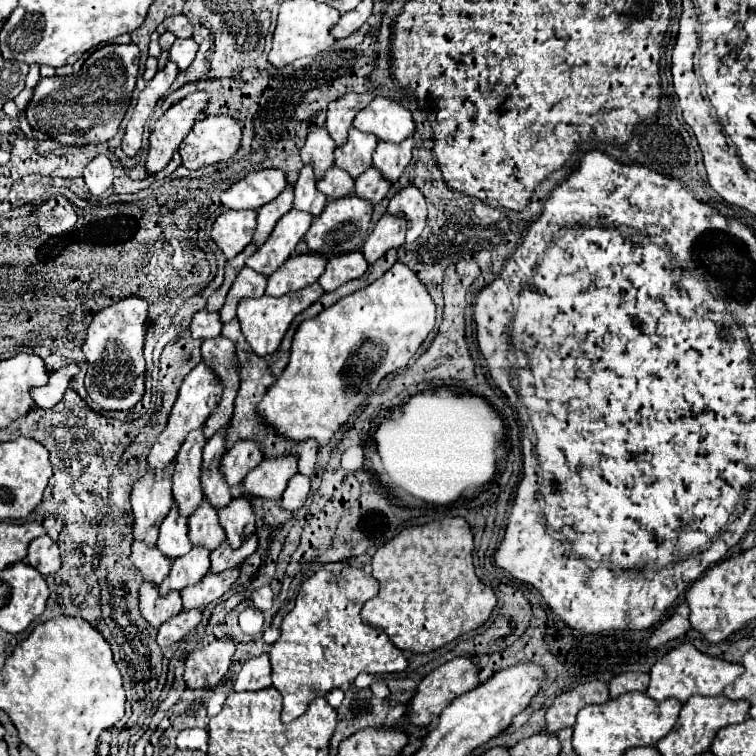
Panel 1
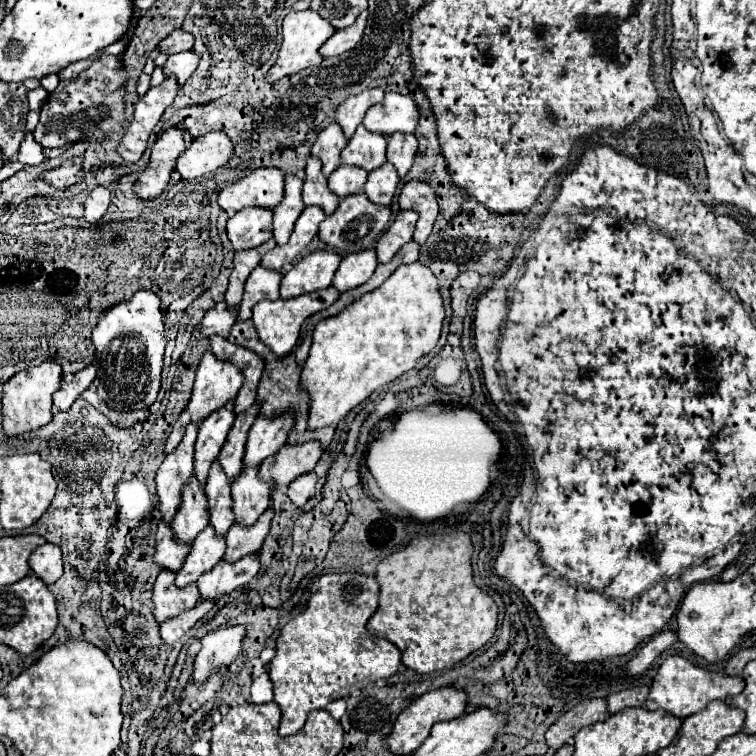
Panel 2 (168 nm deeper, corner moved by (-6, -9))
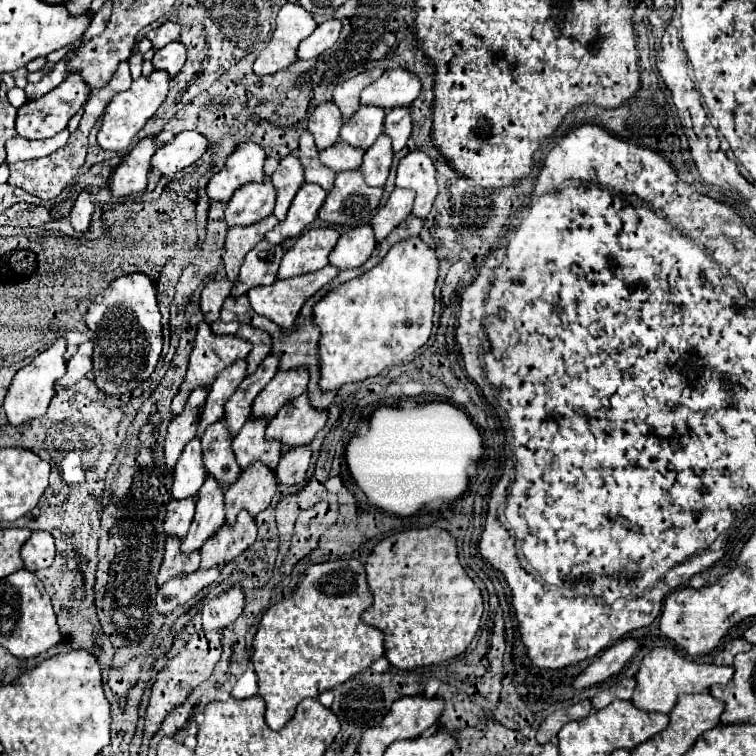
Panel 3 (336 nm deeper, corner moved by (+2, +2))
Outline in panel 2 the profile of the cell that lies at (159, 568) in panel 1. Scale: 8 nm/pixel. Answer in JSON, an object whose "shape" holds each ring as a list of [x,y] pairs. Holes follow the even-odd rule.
{"shape":[[[160,522],[158,534],[156,534],[156,556],[154,562],[158,562],[162,568],[168,568],[172,572],[178,572],[184,564],[186,554],[190,552],[190,544],[182,544],[174,538],[168,524]]]}

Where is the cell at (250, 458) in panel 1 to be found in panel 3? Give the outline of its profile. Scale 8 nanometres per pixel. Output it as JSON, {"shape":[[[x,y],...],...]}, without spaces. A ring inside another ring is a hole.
{"shape":[[[296,369],[292,373],[276,373],[274,379],[264,387],[264,391],[254,399],[250,417],[258,421],[272,421],[288,401],[306,391],[306,385],[308,373],[304,373],[304,369]]]}

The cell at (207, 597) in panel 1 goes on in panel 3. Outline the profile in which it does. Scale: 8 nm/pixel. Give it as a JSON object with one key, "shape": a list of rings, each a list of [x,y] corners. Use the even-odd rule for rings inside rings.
{"shape":[[[240,513],[236,519],[234,527],[224,525],[212,541],[204,543],[204,549],[200,549],[200,569],[210,569],[210,567],[224,567],[236,557],[240,557],[252,543],[256,541],[256,523],[248,513]]]}

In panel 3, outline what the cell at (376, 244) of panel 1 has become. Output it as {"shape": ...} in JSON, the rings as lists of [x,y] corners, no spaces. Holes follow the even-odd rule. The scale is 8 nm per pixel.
{"shape":[[[396,187],[392,191],[386,205],[380,207],[378,213],[372,217],[372,229],[378,243],[384,241],[390,235],[390,231],[412,213],[412,203],[414,203],[414,193],[410,189]]]}

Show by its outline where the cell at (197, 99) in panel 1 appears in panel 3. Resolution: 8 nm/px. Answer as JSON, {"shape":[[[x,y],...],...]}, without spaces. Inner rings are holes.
{"shape":[[[154,135],[138,141],[138,145],[130,151],[130,155],[124,157],[124,161],[112,173],[110,191],[114,197],[128,197],[128,195],[146,191],[148,173],[152,169],[150,161],[158,147],[160,147],[160,143]],[[118,175],[120,175],[120,179],[118,179]]]}

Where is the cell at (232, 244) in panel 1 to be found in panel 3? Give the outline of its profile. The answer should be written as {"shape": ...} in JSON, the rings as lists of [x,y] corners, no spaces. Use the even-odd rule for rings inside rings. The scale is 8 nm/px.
{"shape":[[[266,177],[266,181],[260,185],[244,185],[244,189],[238,189],[232,195],[232,201],[226,205],[226,223],[228,227],[254,225],[272,215],[274,203],[276,193],[270,177]]]}

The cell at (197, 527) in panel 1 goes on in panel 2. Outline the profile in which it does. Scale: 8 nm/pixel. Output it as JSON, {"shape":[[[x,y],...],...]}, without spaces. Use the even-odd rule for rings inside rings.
{"shape":[[[218,460],[212,462],[206,486],[204,486],[210,502],[210,524],[216,528],[220,536],[228,532],[228,528],[234,524],[232,516],[232,494],[230,494],[230,480],[220,468]]]}

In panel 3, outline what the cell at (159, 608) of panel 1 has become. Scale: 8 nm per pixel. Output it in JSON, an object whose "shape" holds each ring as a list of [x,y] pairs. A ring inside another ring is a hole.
{"shape":[[[168,537],[156,583],[164,585],[172,577],[194,573],[198,569],[198,565],[200,565],[200,553],[192,553],[192,557],[184,557],[180,553],[180,541],[176,541],[176,537]]]}

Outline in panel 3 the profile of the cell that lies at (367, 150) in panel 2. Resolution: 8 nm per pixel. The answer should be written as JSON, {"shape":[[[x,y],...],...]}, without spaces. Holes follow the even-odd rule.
{"shape":[[[360,107],[350,119],[344,121],[340,129],[340,141],[358,147],[358,149],[370,149],[374,141],[382,133],[384,125],[384,111],[376,107]]]}

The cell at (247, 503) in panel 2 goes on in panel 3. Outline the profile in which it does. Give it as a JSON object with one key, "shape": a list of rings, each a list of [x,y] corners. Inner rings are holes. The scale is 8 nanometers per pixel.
{"shape":[[[246,421],[246,425],[234,437],[232,451],[242,471],[256,461],[262,461],[272,471],[276,469],[282,451],[280,445],[276,445],[276,441],[266,441],[264,429],[266,425],[252,425],[252,421]]]}

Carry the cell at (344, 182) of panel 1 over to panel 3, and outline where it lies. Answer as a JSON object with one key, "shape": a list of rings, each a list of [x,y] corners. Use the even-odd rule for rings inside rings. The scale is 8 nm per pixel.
{"shape":[[[338,141],[336,145],[328,147],[328,151],[324,149],[320,153],[320,161],[332,169],[334,173],[342,173],[342,171],[354,171],[360,169],[362,165],[362,149],[352,149],[350,145],[344,145],[342,141]]]}

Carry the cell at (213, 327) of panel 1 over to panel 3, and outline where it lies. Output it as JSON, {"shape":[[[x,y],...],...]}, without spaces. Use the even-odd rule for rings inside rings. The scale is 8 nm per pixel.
{"shape":[[[226,277],[216,281],[212,279],[204,289],[202,289],[202,301],[200,301],[200,311],[204,313],[206,323],[214,323],[220,317],[220,309],[226,301],[226,297],[230,295],[232,289],[232,281],[228,281]]]}

